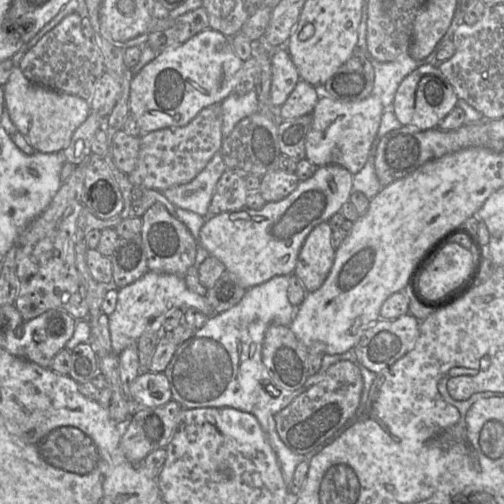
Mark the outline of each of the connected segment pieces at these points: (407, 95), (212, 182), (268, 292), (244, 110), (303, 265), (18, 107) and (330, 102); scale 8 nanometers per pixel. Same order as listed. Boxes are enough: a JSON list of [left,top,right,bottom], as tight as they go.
[[392,63,457,130],[161,152,226,217],[163,276,343,490],[220,89,257,138],[294,222,335,293],[3,65,91,153],[306,94,383,175]]

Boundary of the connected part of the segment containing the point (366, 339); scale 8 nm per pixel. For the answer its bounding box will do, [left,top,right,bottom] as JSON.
[354,313,419,373]

